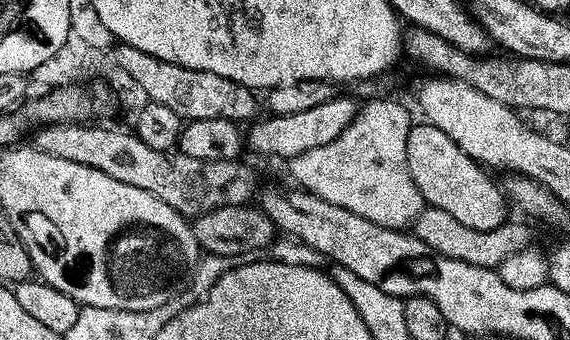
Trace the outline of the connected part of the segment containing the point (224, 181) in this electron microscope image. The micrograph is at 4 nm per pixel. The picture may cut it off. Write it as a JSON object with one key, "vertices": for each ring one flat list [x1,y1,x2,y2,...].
{"vertices":[[75,122,72,124,44,124,32,140,32,147,44,154,52,154,52,158,68,158,68,162,80,162,80,166,92,166,92,170,100,170,108,174,108,178,116,178,116,182,124,182,128,186,136,186,136,190,148,190,160,202,172,206,181,216,193,218,203,216,208,210,216,210,229,204,249,204,259,191,258,176,238,160,217,160,204,162,204,158,188,158,188,154,180,154,177,150,154,150,142,142,133,131,121,132,118,128,97,128,94,122]]}

